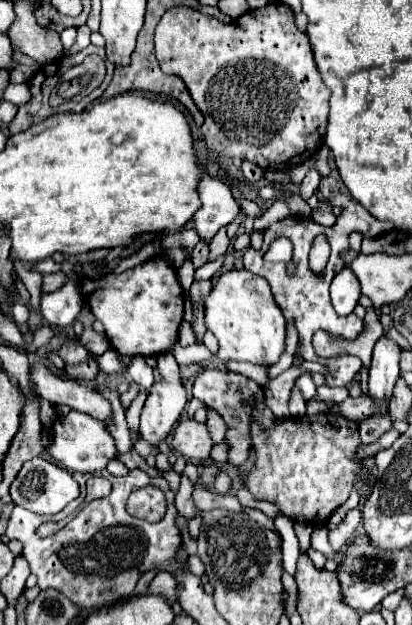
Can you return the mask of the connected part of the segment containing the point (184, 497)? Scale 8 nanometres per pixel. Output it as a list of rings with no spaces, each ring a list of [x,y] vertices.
[[[183,475],[183,477],[181,477],[179,493],[175,495],[175,507],[177,507],[179,515],[183,515],[183,517],[187,517],[187,519],[191,519],[191,517],[197,513],[191,495],[193,495],[193,483],[191,483],[191,479],[189,479],[187,475]]]

